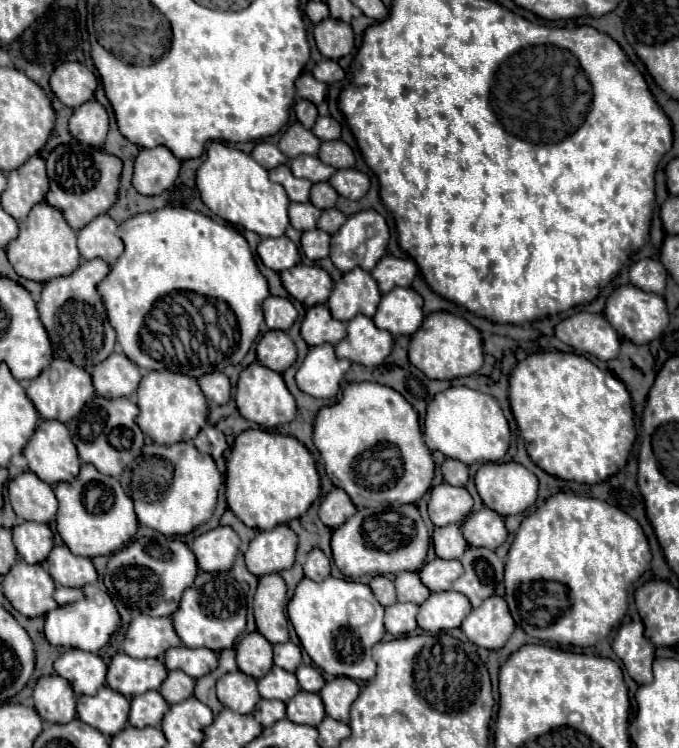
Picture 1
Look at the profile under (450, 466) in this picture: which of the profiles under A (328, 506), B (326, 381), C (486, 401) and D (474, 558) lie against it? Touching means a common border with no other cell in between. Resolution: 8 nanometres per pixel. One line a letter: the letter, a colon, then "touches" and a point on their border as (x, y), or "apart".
A: apart
B: apart
C: touches (458, 460)
D: apart

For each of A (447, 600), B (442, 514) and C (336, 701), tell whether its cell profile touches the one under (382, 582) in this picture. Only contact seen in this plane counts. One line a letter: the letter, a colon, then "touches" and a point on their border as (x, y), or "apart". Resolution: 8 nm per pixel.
A: apart
B: apart
C: apart

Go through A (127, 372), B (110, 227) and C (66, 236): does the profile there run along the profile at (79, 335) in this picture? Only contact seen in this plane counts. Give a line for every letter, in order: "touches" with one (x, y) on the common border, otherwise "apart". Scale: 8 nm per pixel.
A: touches (103, 360)
B: touches (97, 258)
C: touches (64, 275)

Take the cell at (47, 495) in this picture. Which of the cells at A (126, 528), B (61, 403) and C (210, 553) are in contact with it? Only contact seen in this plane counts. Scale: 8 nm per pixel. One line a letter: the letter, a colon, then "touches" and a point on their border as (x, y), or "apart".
A: touches (57, 502)
B: apart
C: apart

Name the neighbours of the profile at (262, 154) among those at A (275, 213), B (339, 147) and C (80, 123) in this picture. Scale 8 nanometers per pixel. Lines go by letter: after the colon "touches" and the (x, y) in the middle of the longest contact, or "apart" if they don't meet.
A: touches (258, 162)
B: apart
C: apart

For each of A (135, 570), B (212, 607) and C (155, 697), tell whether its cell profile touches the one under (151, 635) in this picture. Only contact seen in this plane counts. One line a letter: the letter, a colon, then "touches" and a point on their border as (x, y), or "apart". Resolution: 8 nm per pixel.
A: touches (152, 616)
B: touches (175, 630)
C: apart

